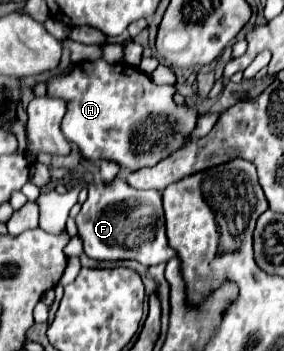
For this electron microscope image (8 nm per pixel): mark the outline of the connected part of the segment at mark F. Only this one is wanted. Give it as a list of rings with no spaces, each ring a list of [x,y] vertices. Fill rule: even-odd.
[[[119,179],[111,183],[89,183],[87,191],[89,197],[81,205],[81,211],[75,219],[79,231],[77,235],[83,241],[83,251],[87,257],[99,261],[135,259],[143,265],[159,265],[175,257],[175,251],[169,247],[165,237],[159,191],[137,191]]]

